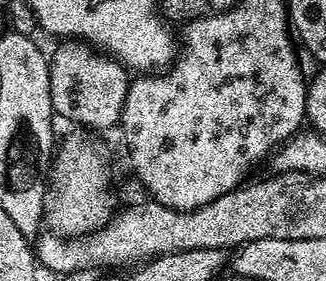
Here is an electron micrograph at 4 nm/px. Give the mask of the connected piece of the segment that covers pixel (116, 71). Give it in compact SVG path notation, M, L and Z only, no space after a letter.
M64 40L56 51L51 51L50 100L53 115L77 122L77 127L92 132L115 127L126 104L126 92L130 81L129 71L118 59L98 50L83 40Z

